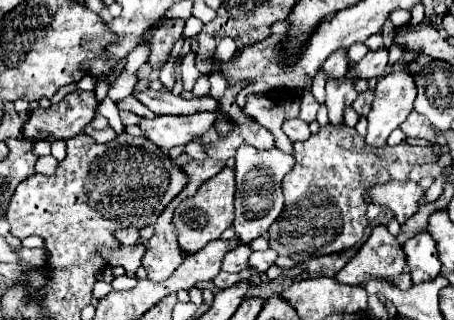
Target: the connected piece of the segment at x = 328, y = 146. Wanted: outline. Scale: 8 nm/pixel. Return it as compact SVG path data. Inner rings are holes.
M332 123L324 125L320 127L318 133L310 135L308 141L294 143L294 157L296 157L294 169L286 173L286 177L282 179L282 189L286 197L284 211L272 223L268 235L270 235L270 247L278 255L292 257L296 263L304 263L312 257L340 253L340 251L354 247L364 237L364 229L368 227L366 199L362 199L362 195L366 195L366 187L374 187L378 183L390 183L390 181L408 181L408 173L416 163L424 165L424 163L436 161L428 145L422 147L422 145L400 143L396 147L386 145L382 149L368 147L364 143L364 137L360 137L356 129L350 129L344 123L342 127L334 127Z

